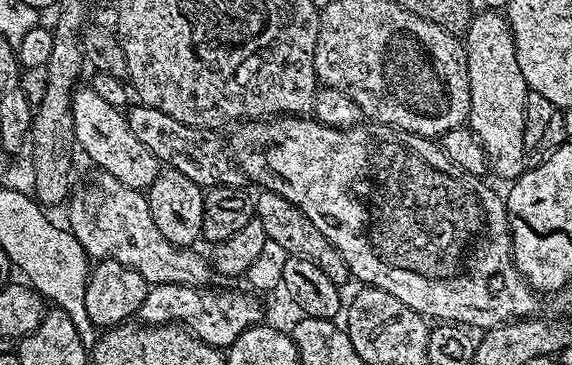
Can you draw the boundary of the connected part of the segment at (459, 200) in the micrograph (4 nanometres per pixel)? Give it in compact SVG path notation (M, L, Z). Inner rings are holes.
M277 115L271 119L241 124L237 129L240 130L237 131L236 138L230 141L230 149L236 164L240 166L241 174L247 180L249 177L254 184L260 185L256 187L261 190L282 195L282 199L290 199L290 203L294 203L294 207L298 207L298 211L302 211L302 215L306 215L306 219L310 219L310 223L314 223L314 227L318 227L318 231L322 231L322 235L326 235L326 239L334 243L336 250L346 259L349 274L355 280L357 277L361 286L373 285L382 291L390 291L394 299L402 299L406 307L418 311L425 319L436 323L455 323L473 330L480 329L479 331L493 329L507 321L522 321L537 312L538 294L525 281L514 263L512 232L505 198L501 194L499 197L487 185L487 180L470 175L462 171L462 167L450 163L450 159L435 140L395 129L392 125L375 123L361 123L353 129L335 129L308 115Z

